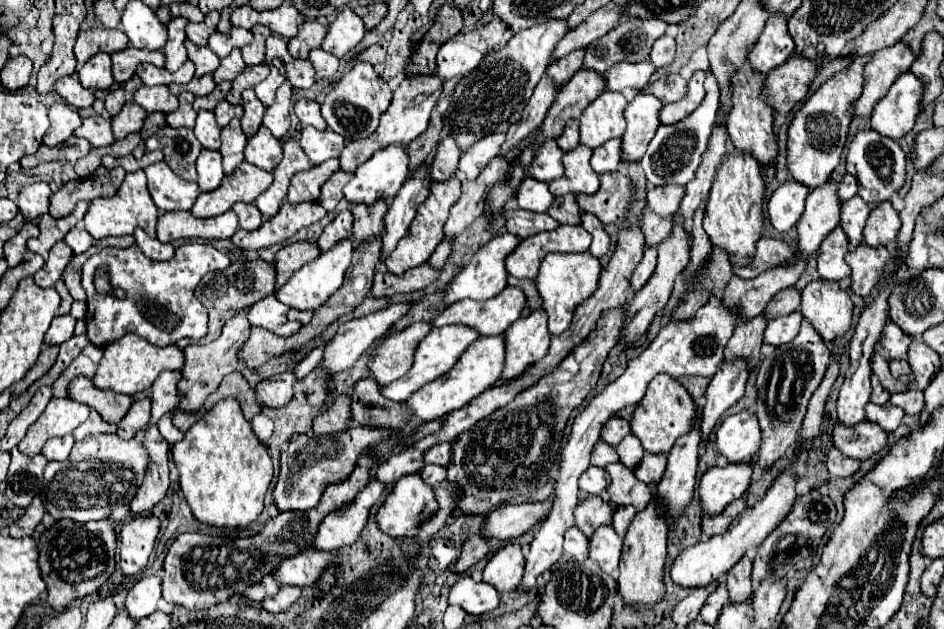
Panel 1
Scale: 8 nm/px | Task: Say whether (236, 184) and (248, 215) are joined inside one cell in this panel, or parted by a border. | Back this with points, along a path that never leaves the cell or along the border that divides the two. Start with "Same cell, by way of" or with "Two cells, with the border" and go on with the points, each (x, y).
Two cells, with the border (232, 210), (233, 205), (235, 205), (235, 203), (238, 202), (254, 204)

